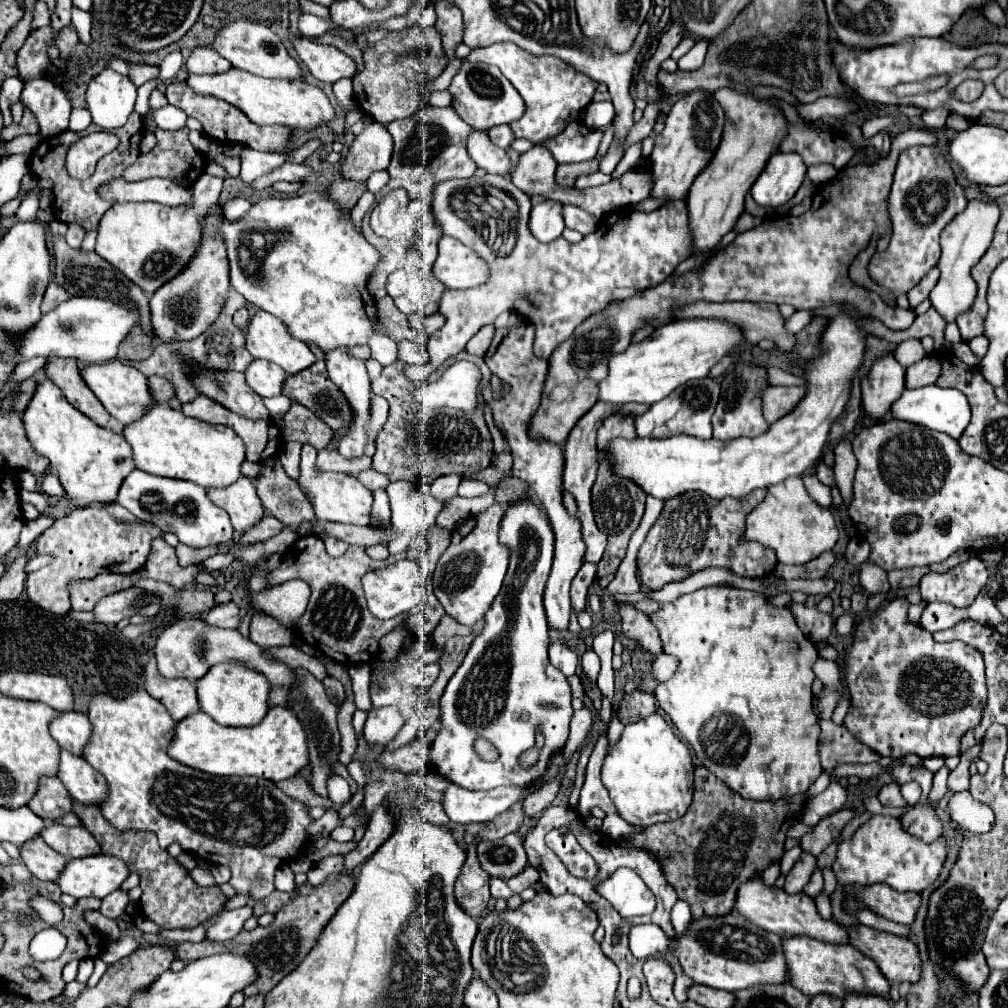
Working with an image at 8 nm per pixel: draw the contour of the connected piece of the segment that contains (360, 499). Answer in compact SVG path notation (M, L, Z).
M303 445L301 451L301 473L299 473L299 487L309 497L315 515L319 521L337 521L337 523L351 523L351 525L373 525L371 523L371 503L373 495L365 489L361 481L347 473L329 473L319 471L315 465L317 451L311 445Z

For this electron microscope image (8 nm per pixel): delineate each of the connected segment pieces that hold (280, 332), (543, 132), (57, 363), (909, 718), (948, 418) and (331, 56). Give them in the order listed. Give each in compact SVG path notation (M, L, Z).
M263 309L253 311L247 327L247 351L255 359L267 359L281 365L287 375L295 375L317 361L303 341L293 339L287 327Z
M495 43L483 49L473 49L467 57L469 61L479 63L497 63L501 73L511 81L525 101L525 113L519 121L513 121L509 127L519 139L529 139L531 143L543 143L545 139L561 133L567 122L577 118L578 114L591 103L595 93L595 81L587 75L577 73L571 65L565 65L557 57L535 57L525 49L519 49L515 43Z
M51 359L45 365L45 373L63 391L63 395L75 409L85 413L97 425L107 427L107 421L111 415L107 413L107 409L97 401L93 391L81 379L75 359Z
M905 597L891 601L887 607L879 609L873 617L863 619L857 627L855 627L855 637L853 637L853 645L847 649L845 655L845 683L849 687L851 693L851 709L845 717L845 727L849 729L849 733L859 739L863 745L867 745L869 749L873 749L875 753L879 753L881 757L889 757L889 759L897 759L897 757L907 757L907 755L917 755L921 759L927 757L959 757L961 755L961 739L963 735L977 727L981 723L983 717L983 709L987 705L987 687L985 687L985 667L983 667L983 657L977 649L965 645L963 641L951 641L951 643L939 643L933 639L933 635L929 631L925 631L919 625L913 625L907 621L907 607L909 601Z
M927 385L927 387L919 387L919 389L905 389L903 395L893 403L891 415L901 421L909 421L909 423L925 425L929 429L943 431L955 439L959 439L963 435L963 429L967 429L967 425L971 421L971 409L969 409L967 397L963 393L959 393L957 389L943 389L937 385Z
M293 35L291 45L301 61L309 67L309 71L325 83L335 83L341 77L355 75L355 61L351 61L351 57L347 57L341 49L331 49L331 45L319 45L315 37L305 35Z

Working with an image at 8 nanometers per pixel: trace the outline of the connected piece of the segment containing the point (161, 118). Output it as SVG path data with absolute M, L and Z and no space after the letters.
M165 105L163 109L153 111L151 115L153 115L157 127L165 129L165 131L179 131L187 123L187 115L183 111L179 111L179 107L173 107L173 105Z

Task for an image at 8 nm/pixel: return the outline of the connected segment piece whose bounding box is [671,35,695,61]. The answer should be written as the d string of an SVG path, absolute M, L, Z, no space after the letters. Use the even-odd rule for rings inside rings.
M685 35L685 37L683 37L683 41L675 47L675 51L673 51L673 55L671 55L671 57L673 57L675 61L679 61L679 59L681 59L681 57L683 57L683 55L693 47L693 45L695 45L695 39L693 39L691 35Z

